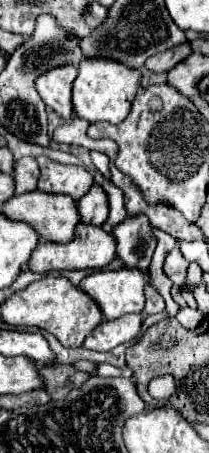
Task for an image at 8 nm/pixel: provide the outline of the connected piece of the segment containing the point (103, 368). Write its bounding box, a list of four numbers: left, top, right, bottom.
[90,363,122,377]

